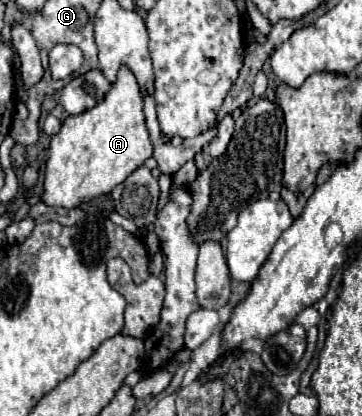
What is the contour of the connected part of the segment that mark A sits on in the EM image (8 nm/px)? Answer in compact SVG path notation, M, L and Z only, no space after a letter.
M123 65L117 73L117 79L111 83L105 97L89 111L79 115L69 115L61 131L51 139L49 157L45 165L45 193L43 203L51 207L77 207L81 201L89 201L93 197L111 193L115 185L125 181L137 167L141 167L149 157L153 157L153 143L149 139L149 131L143 115L143 95L135 75Z

